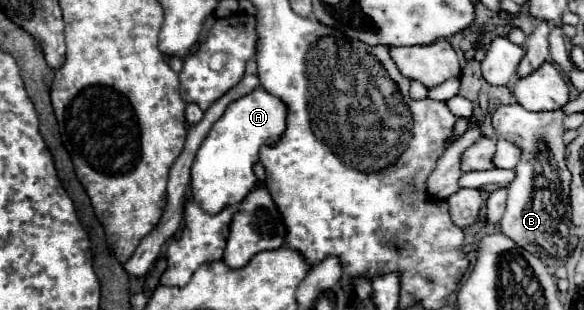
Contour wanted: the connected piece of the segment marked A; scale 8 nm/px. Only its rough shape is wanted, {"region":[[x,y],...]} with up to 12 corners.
{"region":[[258,87],[232,101],[192,163],[206,213],[256,185],[260,145],[286,129],[284,101]]}

